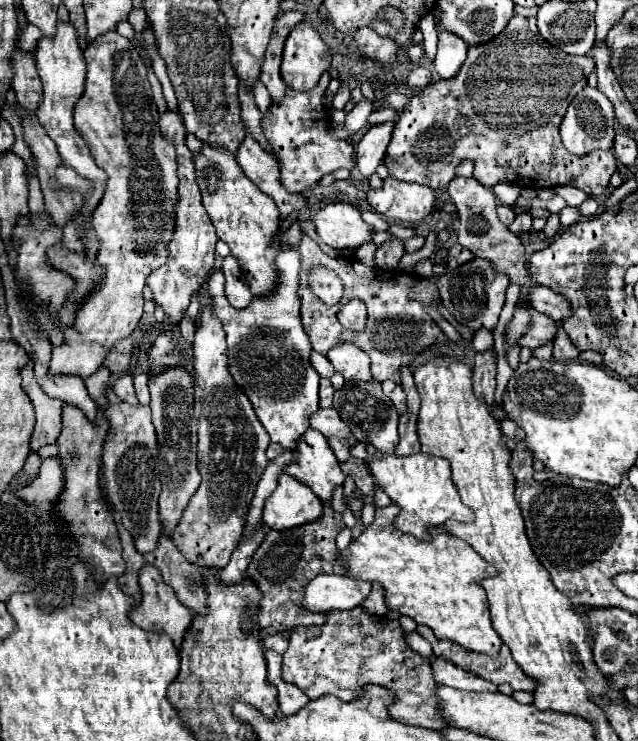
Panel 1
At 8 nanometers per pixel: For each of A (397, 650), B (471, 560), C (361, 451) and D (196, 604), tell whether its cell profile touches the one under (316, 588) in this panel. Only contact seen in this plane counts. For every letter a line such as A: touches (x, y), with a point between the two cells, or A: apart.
A: touches (342, 610)
B: touches (358, 578)
C: apart
D: apart

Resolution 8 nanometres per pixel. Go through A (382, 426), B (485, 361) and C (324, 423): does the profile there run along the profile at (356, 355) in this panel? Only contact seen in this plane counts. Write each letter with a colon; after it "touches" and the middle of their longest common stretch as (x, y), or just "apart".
A: touches (358, 381)
B: apart
C: apart

